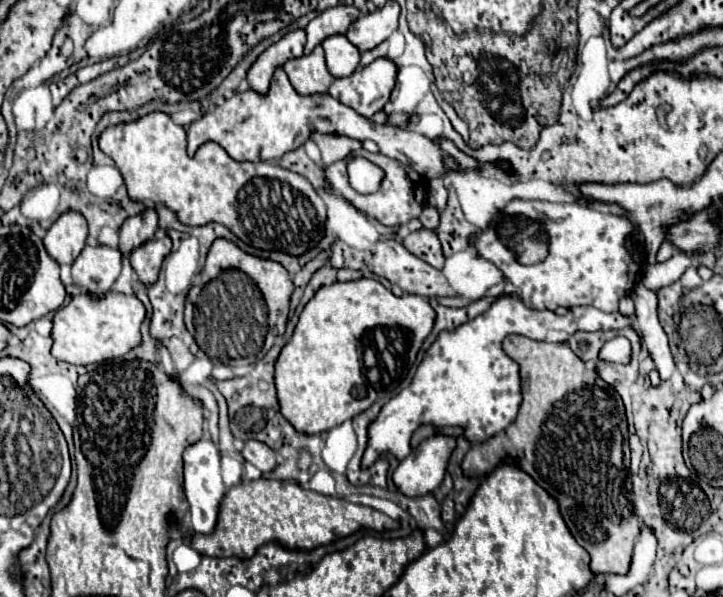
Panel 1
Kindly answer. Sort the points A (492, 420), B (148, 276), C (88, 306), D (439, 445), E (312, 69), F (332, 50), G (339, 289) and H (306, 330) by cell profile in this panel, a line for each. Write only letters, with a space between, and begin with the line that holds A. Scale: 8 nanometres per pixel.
A
B
C
D
E
F
G H

